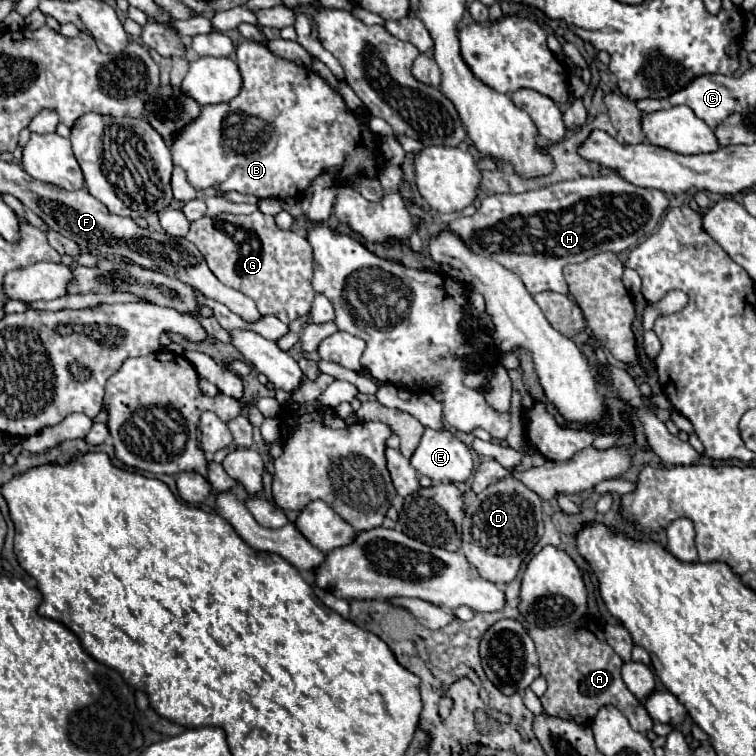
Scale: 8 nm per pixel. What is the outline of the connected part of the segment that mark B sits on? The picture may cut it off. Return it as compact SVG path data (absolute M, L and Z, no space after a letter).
M246 40L236 50L236 64L242 72L242 90L226 104L208 104L200 108L200 118L194 118L176 138L172 138L172 160L186 172L188 182L196 190L216 186L220 190L248 192L256 198L302 198L308 184L324 170L336 172L340 182L356 174L376 176L382 164L376 136L366 126L366 114L354 114L314 70L292 64L274 56L266 46Z

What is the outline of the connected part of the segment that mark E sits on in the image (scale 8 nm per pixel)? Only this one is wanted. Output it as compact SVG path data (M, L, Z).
M426 428L410 464L434 482L454 484L466 482L474 470L470 448L450 428Z

